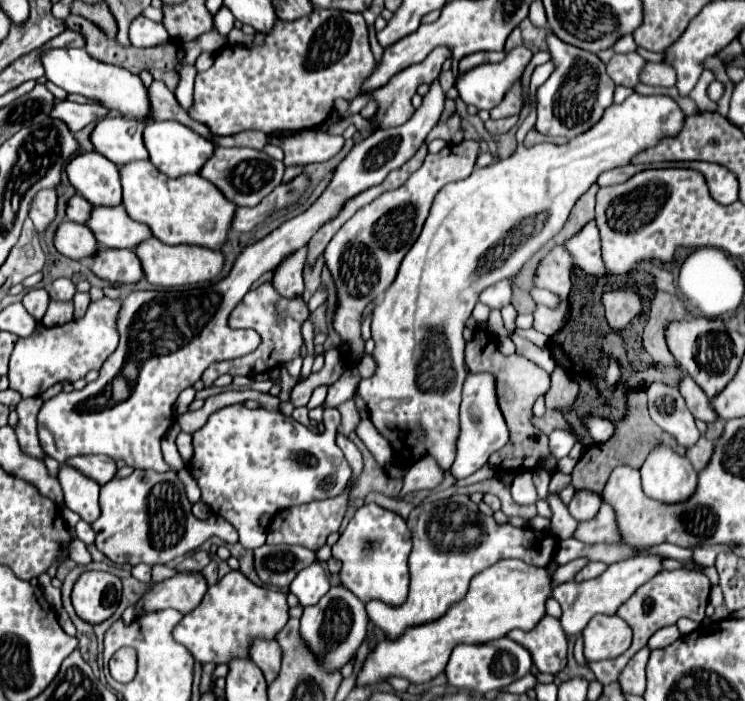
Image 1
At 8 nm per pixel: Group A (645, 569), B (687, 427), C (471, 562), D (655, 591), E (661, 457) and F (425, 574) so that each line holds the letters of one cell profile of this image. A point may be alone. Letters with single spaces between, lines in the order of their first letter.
A
B
C F
D
E

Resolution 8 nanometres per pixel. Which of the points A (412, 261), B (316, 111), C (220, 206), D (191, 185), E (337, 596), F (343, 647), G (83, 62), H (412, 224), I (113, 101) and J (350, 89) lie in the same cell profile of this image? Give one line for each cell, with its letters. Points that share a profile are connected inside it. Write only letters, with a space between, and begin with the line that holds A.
A
B J
C D
E F
G I
H

